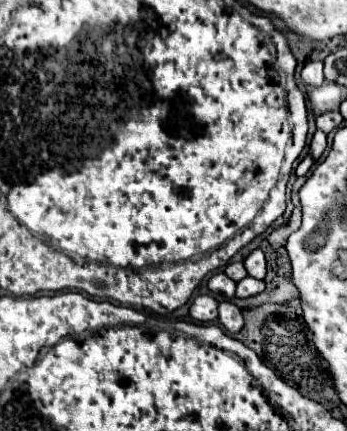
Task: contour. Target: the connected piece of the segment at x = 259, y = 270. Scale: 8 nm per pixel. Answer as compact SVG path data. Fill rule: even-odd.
M255 248L255 250L245 258L243 264L245 264L249 276L253 276L253 278L265 278L265 256L263 256L261 248Z

